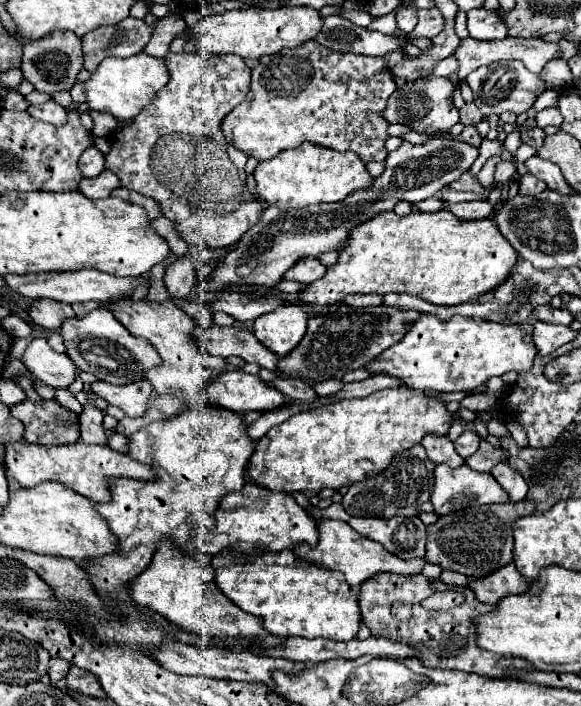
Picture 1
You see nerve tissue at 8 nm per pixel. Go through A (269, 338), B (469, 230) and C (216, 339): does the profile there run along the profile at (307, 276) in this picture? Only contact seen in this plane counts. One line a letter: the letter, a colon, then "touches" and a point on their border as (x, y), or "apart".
A: apart
B: touches (319, 278)
C: apart

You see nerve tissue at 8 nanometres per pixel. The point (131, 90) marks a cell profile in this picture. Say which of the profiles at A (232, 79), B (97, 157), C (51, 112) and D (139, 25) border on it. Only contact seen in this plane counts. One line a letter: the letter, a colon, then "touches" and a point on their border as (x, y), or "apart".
A: touches (157, 90)
B: apart
C: apart
D: touches (115, 57)

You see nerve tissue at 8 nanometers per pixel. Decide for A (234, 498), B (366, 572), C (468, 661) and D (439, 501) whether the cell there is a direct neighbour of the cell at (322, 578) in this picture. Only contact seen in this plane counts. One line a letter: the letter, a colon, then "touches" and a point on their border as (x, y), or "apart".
A: touches (264, 551)
B: touches (325, 567)
C: touches (358, 605)
D: apart

